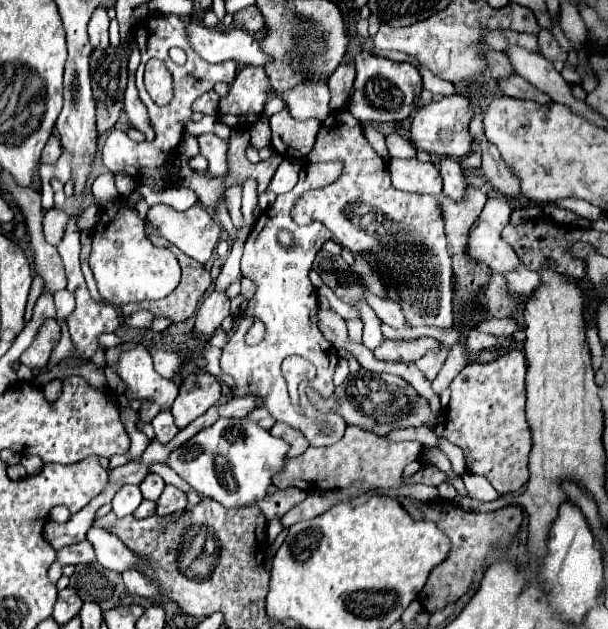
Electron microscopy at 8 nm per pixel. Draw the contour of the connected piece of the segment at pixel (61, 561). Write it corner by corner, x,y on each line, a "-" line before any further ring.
87,540
81,544
75,544
75,546
67,546
61,552
57,552
57,560
53,562
53,566
49,570
49,580
57,582
57,578
61,576
61,568
65,564
85,564
85,562
93,562
93,560
95,560
95,552

